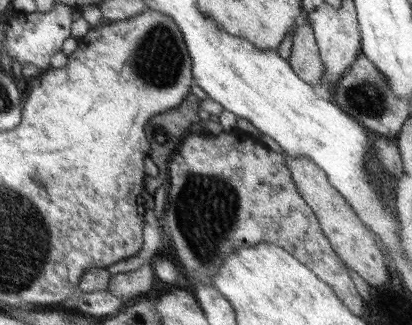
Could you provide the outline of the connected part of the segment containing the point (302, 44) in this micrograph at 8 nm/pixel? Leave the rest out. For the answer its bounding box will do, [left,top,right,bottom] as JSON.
[289,21,324,85]

